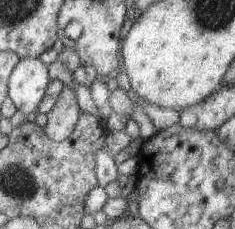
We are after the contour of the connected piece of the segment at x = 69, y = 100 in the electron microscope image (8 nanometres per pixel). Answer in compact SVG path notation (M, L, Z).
M64 86L52 111L47 113L48 121L43 127L46 135L55 142L66 139L72 133L80 112L73 88Z

